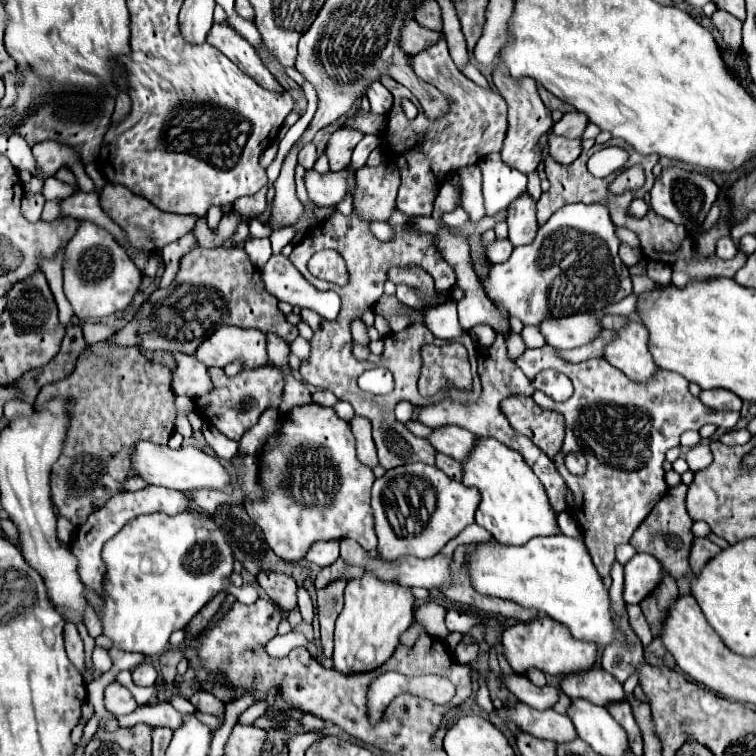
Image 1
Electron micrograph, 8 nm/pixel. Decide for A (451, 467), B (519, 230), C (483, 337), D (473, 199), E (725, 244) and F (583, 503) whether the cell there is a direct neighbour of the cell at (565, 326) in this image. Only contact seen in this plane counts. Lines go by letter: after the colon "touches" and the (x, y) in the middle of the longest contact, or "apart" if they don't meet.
A: apart
B: apart
C: apart
D: apart
E: apart
F: touches (552, 346)

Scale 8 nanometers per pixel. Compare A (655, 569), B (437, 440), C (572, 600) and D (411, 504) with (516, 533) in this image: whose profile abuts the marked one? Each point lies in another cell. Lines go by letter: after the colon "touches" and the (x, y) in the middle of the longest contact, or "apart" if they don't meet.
A: apart
B: touches (471, 451)
C: touches (524, 542)
D: touches (479, 494)

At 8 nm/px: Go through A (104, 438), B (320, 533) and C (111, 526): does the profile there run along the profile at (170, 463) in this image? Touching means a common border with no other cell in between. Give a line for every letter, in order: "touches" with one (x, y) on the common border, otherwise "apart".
A: touches (135, 445)
B: apart
C: touches (169, 488)

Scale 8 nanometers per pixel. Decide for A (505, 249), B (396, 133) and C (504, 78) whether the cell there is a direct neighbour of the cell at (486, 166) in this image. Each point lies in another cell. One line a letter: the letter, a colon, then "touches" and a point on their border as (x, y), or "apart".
A: apart
B: touches (487, 154)
C: touches (511, 166)

